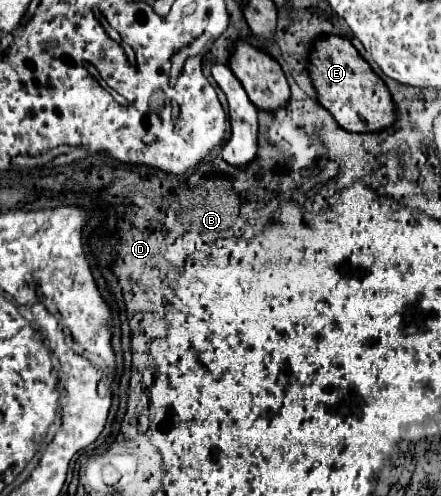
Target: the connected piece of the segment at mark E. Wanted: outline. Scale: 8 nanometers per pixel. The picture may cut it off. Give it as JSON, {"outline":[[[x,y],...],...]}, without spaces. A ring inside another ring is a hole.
{"outline":[[[340,36],[316,40],[310,54],[310,74],[316,84],[320,104],[336,118],[336,122],[348,132],[378,132],[396,122],[396,104],[388,86],[374,74],[370,64],[356,52],[356,48]]]}

